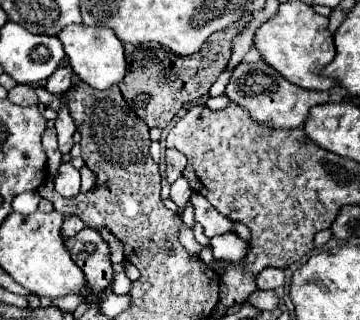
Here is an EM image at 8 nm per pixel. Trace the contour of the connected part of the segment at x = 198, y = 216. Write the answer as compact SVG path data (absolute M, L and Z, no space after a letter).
M193 194L191 204L193 204L193 210L195 210L195 222L199 222L203 226L203 232L205 232L207 238L231 232L233 220L219 214L201 194Z

